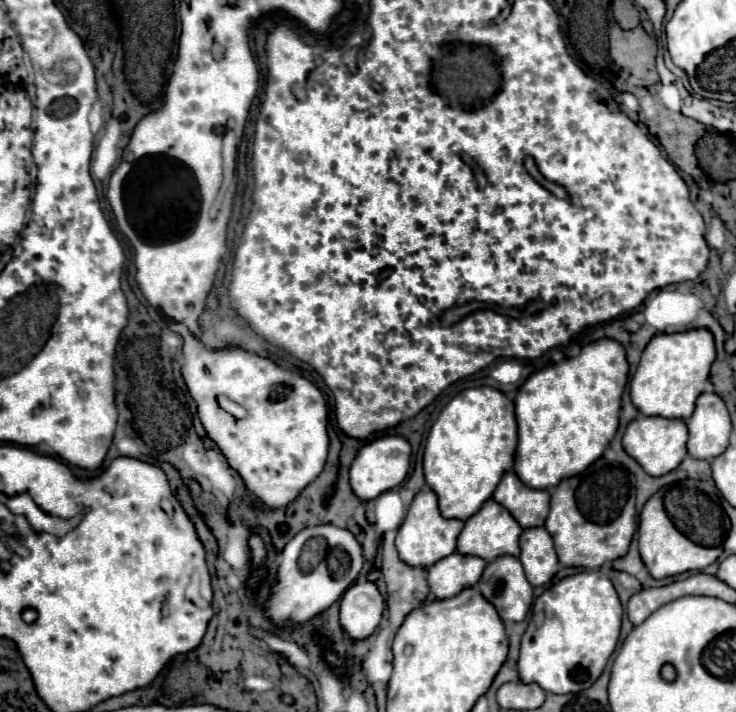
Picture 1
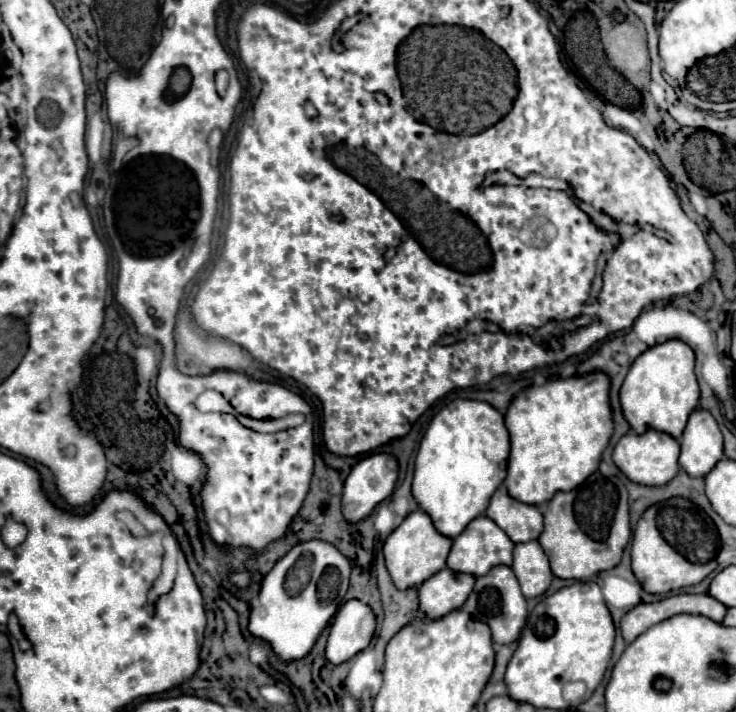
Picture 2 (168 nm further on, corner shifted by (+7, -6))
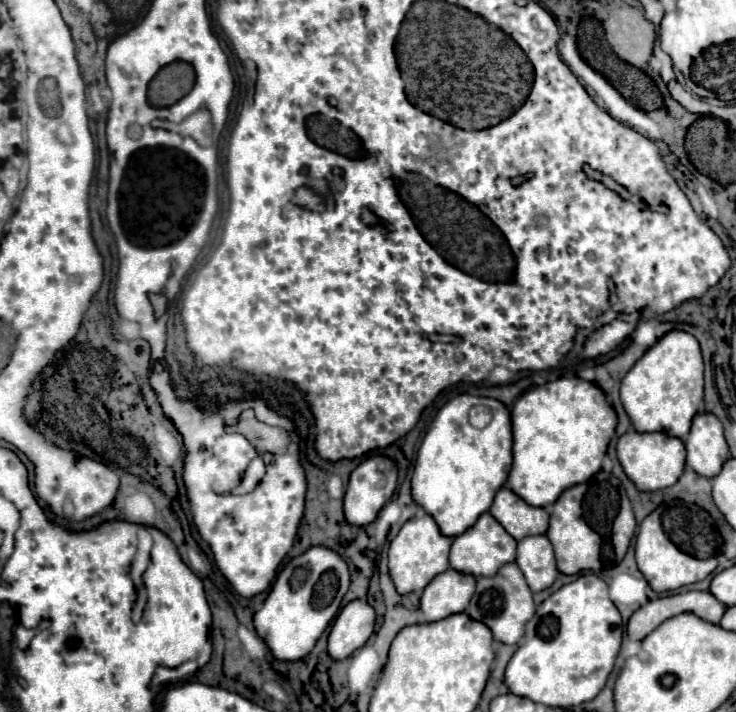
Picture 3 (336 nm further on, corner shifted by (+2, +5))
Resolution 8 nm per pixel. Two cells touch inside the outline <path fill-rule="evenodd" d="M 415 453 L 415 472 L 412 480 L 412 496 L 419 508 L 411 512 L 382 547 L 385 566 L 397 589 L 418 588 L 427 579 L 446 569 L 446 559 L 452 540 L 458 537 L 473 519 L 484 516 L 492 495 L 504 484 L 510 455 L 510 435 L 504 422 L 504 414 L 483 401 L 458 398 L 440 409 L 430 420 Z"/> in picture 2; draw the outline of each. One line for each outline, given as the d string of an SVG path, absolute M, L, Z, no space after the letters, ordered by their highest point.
M458 398L440 409L430 420L415 453L415 472L412 480L412 496L425 511L441 535L448 539L458 537L473 519L484 516L492 495L504 484L510 455L510 435L504 422L504 414L483 401Z
M417 508L387 537L382 547L385 566L397 589L418 588L427 579L446 569L446 559L452 547L452 539L444 537L435 529L431 517Z

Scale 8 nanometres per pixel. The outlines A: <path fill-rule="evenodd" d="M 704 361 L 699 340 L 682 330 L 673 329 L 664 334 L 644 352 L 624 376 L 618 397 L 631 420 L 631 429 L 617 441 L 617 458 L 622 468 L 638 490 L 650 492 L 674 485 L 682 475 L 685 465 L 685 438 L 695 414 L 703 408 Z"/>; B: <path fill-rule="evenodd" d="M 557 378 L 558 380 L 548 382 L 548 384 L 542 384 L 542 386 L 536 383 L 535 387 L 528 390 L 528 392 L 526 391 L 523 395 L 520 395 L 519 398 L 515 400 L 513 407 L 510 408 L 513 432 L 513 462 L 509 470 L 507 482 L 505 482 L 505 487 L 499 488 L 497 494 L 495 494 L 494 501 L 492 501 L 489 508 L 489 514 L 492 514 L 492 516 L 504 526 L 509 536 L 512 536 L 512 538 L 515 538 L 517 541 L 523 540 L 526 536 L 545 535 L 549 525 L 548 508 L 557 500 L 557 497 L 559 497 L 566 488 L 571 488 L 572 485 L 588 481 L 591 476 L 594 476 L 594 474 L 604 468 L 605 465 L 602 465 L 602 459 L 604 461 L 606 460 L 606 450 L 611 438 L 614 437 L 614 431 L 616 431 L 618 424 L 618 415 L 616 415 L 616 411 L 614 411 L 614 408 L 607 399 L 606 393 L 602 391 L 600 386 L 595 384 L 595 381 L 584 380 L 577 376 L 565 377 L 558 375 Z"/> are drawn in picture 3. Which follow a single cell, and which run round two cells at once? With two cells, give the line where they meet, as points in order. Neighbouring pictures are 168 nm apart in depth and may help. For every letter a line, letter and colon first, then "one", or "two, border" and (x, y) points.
A: two, border (632, 428), (641, 432), (665, 431), (684, 441)
B: two, border (505, 487), (509, 487), (532, 505), (547, 509)

